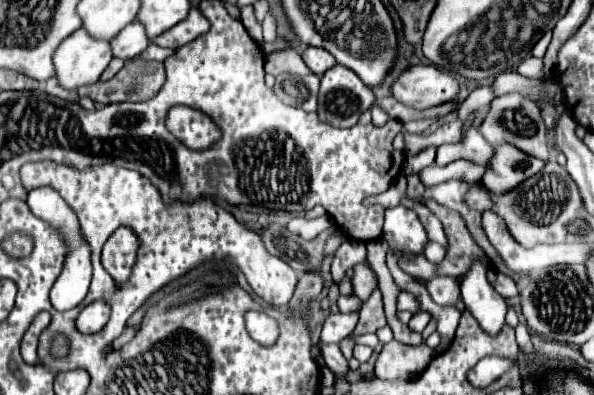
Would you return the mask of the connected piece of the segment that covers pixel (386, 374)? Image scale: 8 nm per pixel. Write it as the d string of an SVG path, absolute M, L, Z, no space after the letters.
M393 339L379 351L375 361L375 375L381 379L411 379L425 371L433 355L435 351L425 343L411 347Z

